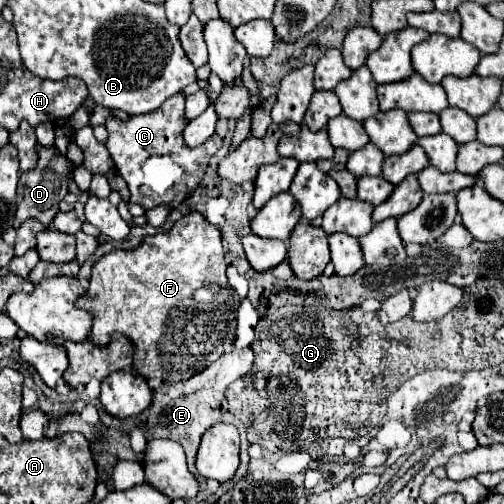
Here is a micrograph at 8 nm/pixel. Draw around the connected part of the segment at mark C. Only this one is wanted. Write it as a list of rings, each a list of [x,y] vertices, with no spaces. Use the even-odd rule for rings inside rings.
[[[176,94],[168,98],[160,106],[160,110],[130,116],[128,120],[110,118],[106,122],[106,148],[112,156],[114,168],[120,176],[124,176],[132,194],[130,200],[144,206],[146,210],[158,204],[170,204],[172,208],[176,208],[184,200],[184,196],[200,184],[210,158],[222,146],[222,138],[216,134],[198,148],[186,146],[182,138],[182,130],[188,124],[184,120],[184,100],[184,94]]]

